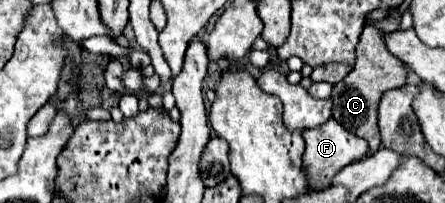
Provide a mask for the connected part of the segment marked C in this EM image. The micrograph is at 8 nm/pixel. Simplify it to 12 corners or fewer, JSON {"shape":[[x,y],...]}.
{"shape":[[364,27],[352,71],[332,91],[334,119],[380,147],[378,103],[408,69]]}

